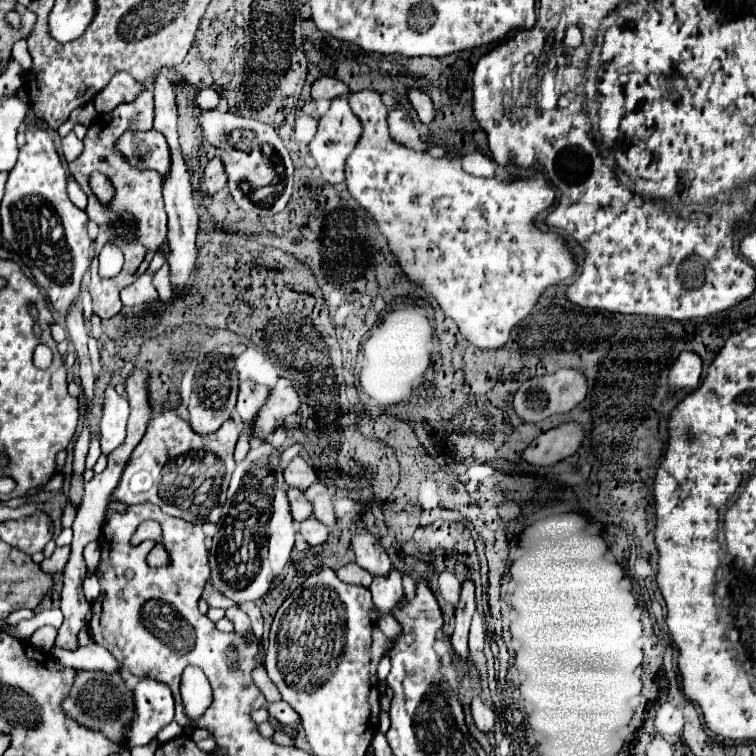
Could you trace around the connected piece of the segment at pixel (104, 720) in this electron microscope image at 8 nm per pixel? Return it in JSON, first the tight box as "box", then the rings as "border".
{"box":[62,670,136,742],"border":[[[78,670],[74,684],[68,692],[68,696],[62,700],[62,712],[78,722],[80,726],[104,734],[112,742],[126,742],[126,730],[136,718],[136,706],[134,706],[134,694],[132,690],[120,680],[118,684],[112,682],[112,676]]]}

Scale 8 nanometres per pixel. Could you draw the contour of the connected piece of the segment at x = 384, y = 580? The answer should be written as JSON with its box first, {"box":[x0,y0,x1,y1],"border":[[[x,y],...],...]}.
{"box":[370,568,404,612],"border":[[[392,568],[388,576],[374,576],[374,580],[370,584],[370,592],[372,592],[372,600],[374,600],[376,610],[390,612],[404,596],[402,574],[396,568]]]}

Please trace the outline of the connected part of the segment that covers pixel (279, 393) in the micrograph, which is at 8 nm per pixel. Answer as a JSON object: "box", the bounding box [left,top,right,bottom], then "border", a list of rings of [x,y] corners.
{"box":[252,378,300,438],"border":[[[280,378],[278,384],[272,388],[268,402],[262,406],[256,422],[252,424],[254,434],[258,438],[264,438],[268,432],[276,430],[278,426],[284,426],[284,420],[292,416],[298,410],[298,406],[300,406],[300,398],[292,382]]]}

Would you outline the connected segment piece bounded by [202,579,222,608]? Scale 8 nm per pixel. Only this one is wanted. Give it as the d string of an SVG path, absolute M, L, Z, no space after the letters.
M210 579L207 580L206 586L204 587L204 592L202 593L202 598L208 603L211 608L221 607L221 597L220 592L214 589L211 584Z

